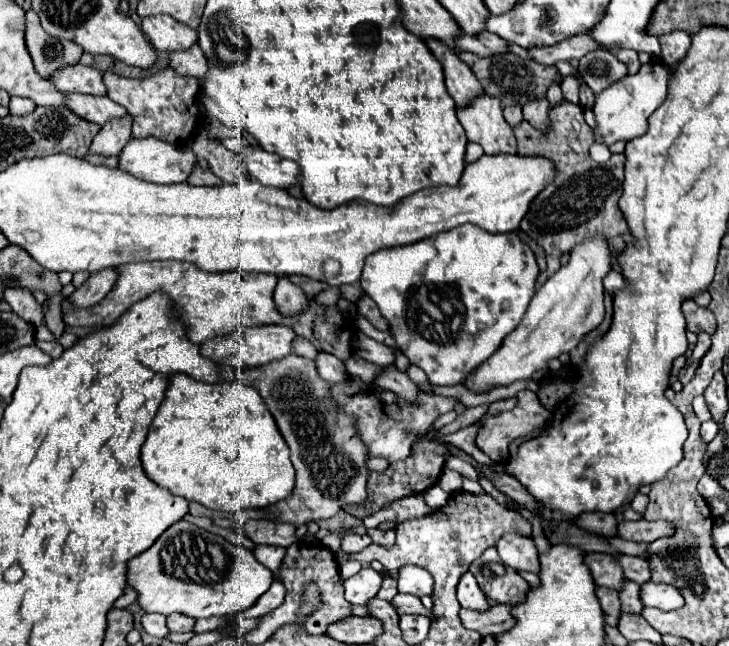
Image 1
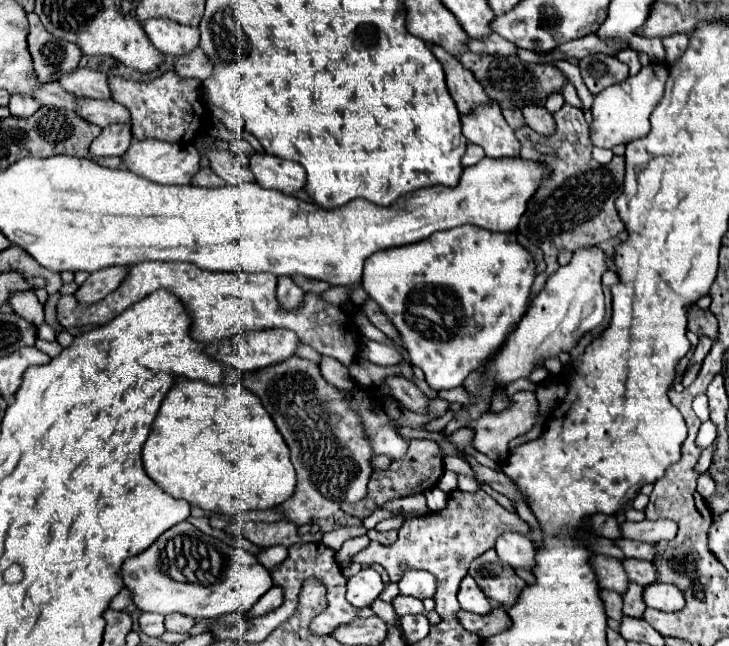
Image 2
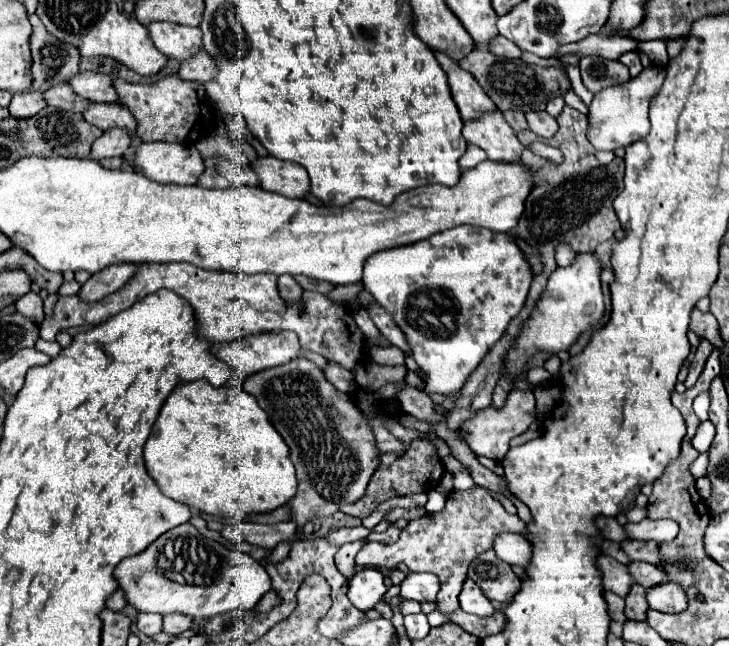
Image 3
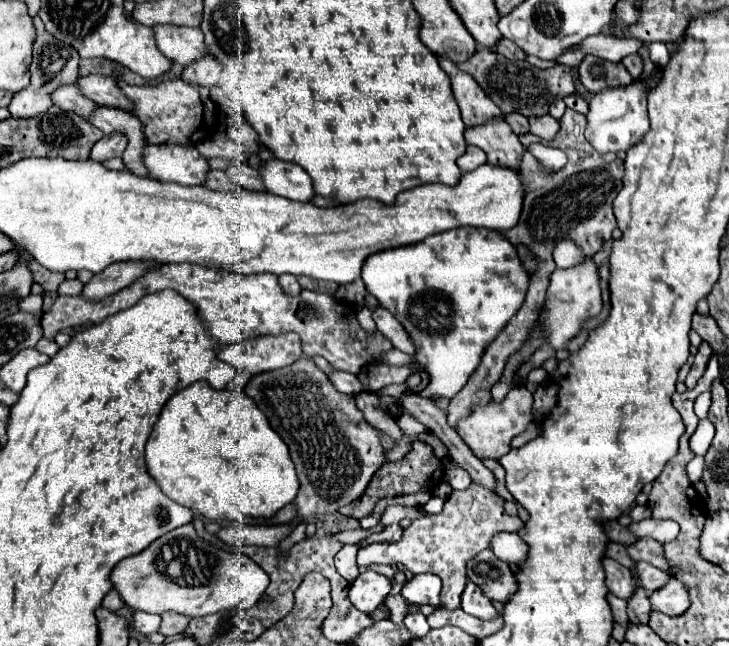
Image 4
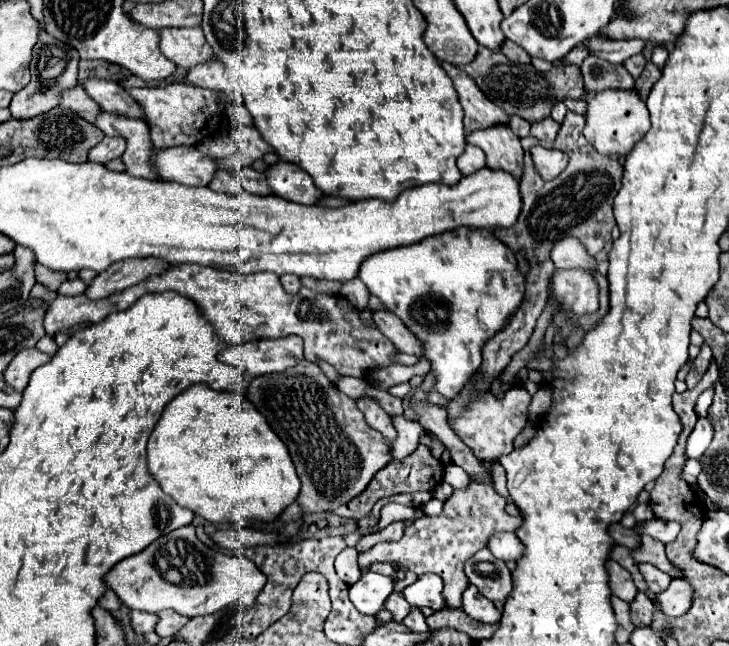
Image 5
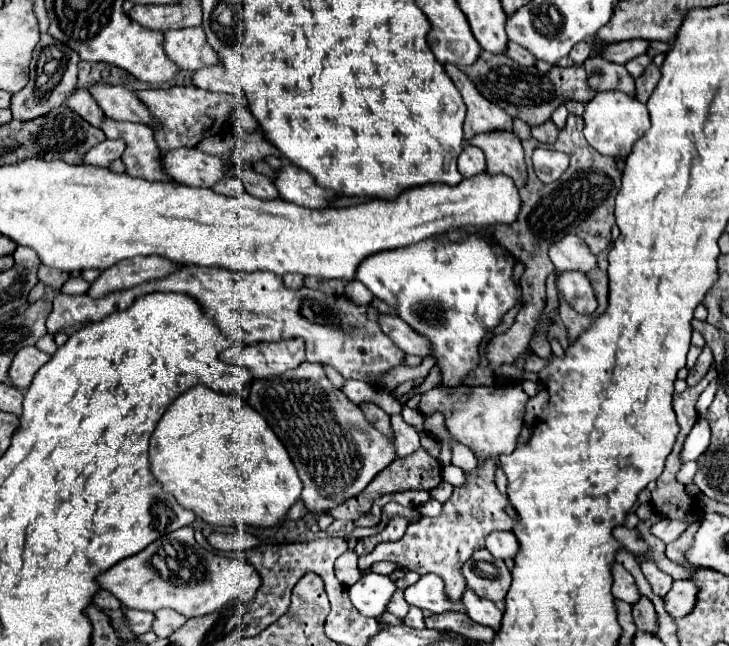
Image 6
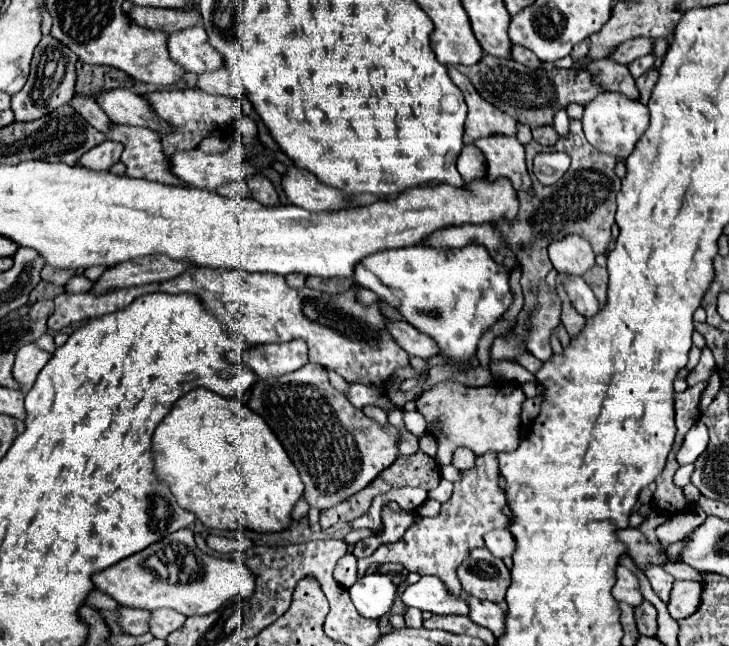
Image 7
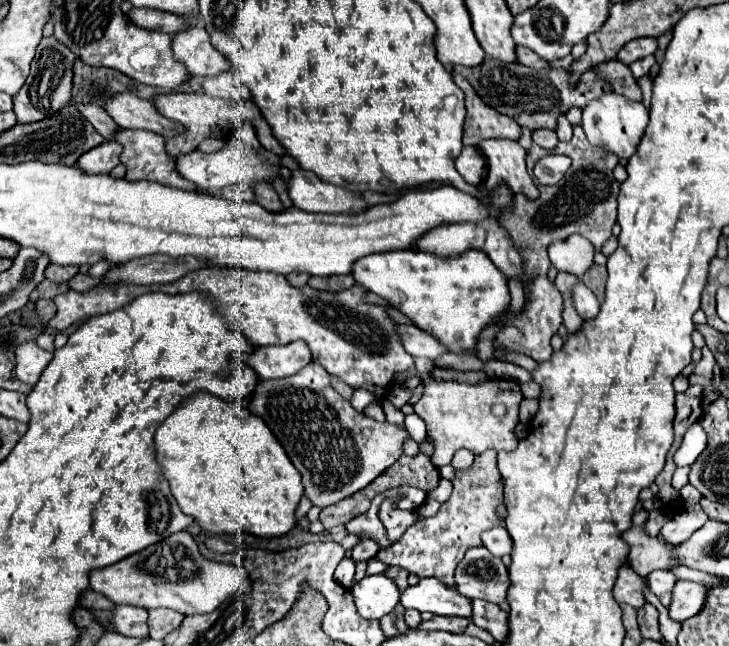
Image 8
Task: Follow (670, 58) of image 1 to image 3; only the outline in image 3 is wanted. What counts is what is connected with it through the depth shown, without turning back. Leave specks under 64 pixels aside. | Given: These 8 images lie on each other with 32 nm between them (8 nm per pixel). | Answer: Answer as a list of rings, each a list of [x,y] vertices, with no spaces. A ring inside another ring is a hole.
[[[680,36],[680,38],[664,40],[664,42],[666,42],[666,48],[668,48],[668,56],[670,56],[670,58],[676,58],[676,56],[682,52],[682,48],[684,48],[686,38],[684,38],[684,36]]]

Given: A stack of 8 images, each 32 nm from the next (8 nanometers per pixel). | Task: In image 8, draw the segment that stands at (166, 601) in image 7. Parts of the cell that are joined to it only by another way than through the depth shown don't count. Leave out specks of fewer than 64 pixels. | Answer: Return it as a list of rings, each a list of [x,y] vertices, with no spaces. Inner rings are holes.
[[[186,530],[176,532],[164,538],[160,544],[152,544],[108,568],[94,570],[90,574],[90,582],[92,590],[106,594],[116,604],[128,604],[146,610],[172,608],[184,616],[208,614],[230,596],[238,592],[248,594],[252,590],[252,580],[240,566],[204,558],[198,552],[192,534]]]

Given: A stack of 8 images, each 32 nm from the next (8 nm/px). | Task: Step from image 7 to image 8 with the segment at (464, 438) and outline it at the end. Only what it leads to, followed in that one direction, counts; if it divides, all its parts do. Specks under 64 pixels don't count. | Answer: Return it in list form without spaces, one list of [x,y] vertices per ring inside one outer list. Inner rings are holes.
[[[424,378],[424,394],[414,404],[414,410],[424,418],[428,426],[428,438],[434,442],[432,462],[436,466],[450,464],[458,448],[468,448],[474,454],[486,450],[516,450],[518,436],[514,428],[518,426],[518,408],[522,402],[522,392],[506,388],[506,380],[490,380],[480,386],[468,386],[460,382],[436,382]]]

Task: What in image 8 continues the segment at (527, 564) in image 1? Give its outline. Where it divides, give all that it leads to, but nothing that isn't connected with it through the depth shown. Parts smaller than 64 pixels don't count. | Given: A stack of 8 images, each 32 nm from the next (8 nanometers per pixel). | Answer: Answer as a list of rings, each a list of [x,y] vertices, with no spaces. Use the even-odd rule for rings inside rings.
[[[490,528],[482,536],[484,546],[494,554],[494,556],[508,556],[512,554],[512,538],[506,528]]]

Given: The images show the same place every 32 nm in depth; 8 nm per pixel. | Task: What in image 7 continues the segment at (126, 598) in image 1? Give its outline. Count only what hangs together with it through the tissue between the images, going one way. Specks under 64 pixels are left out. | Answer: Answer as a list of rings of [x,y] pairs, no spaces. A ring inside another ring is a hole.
[[[98,590],[90,592],[86,604],[88,604],[88,606],[94,606],[94,608],[98,608],[98,610],[118,610],[118,608],[120,608],[120,604],[118,604],[112,596],[108,596],[108,594],[104,594],[104,592],[98,592]]]

